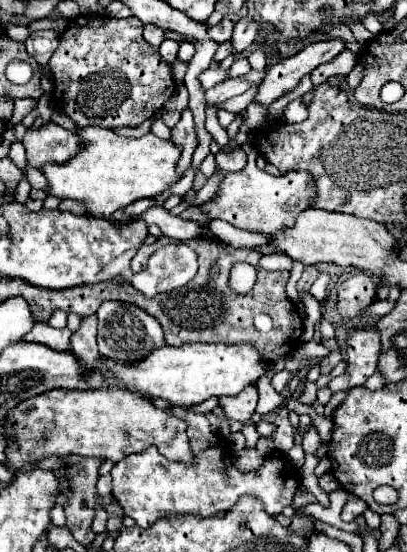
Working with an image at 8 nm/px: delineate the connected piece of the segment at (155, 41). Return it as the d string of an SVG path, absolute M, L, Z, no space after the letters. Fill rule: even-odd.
M147 24L147 26L145 26L143 36L145 36L145 40L147 40L147 42L151 42L153 46L159 46L159 44L165 40L163 30L161 30L161 28L153 28L151 24Z

